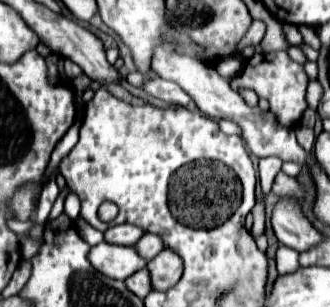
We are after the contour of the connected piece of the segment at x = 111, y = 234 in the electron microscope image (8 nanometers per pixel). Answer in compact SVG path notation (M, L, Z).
M120 224L120 226L110 226L104 232L104 240L118 246L134 246L142 234L144 232L134 224Z

